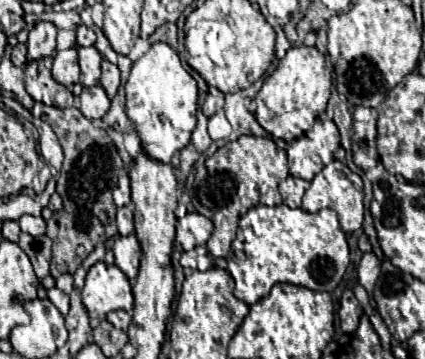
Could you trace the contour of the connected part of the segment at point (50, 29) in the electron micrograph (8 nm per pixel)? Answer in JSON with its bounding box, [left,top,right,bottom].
[28,22,58,62]

